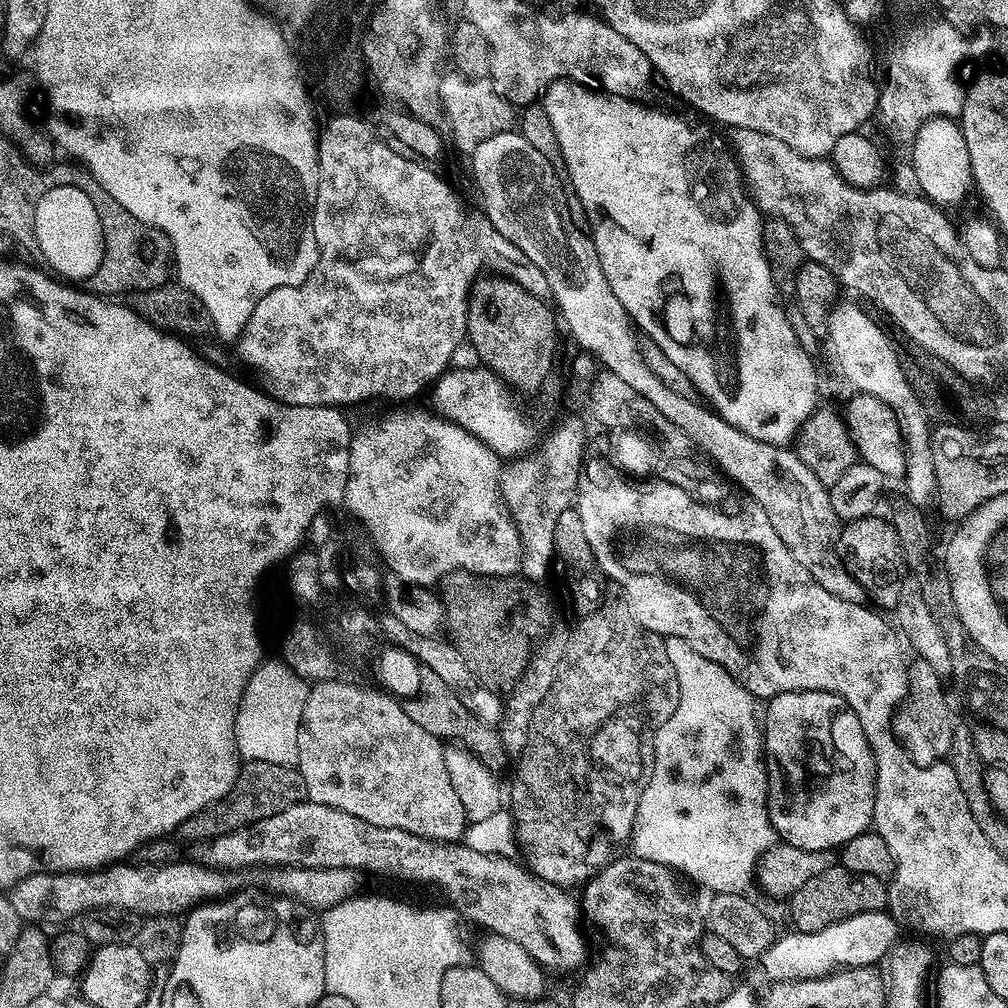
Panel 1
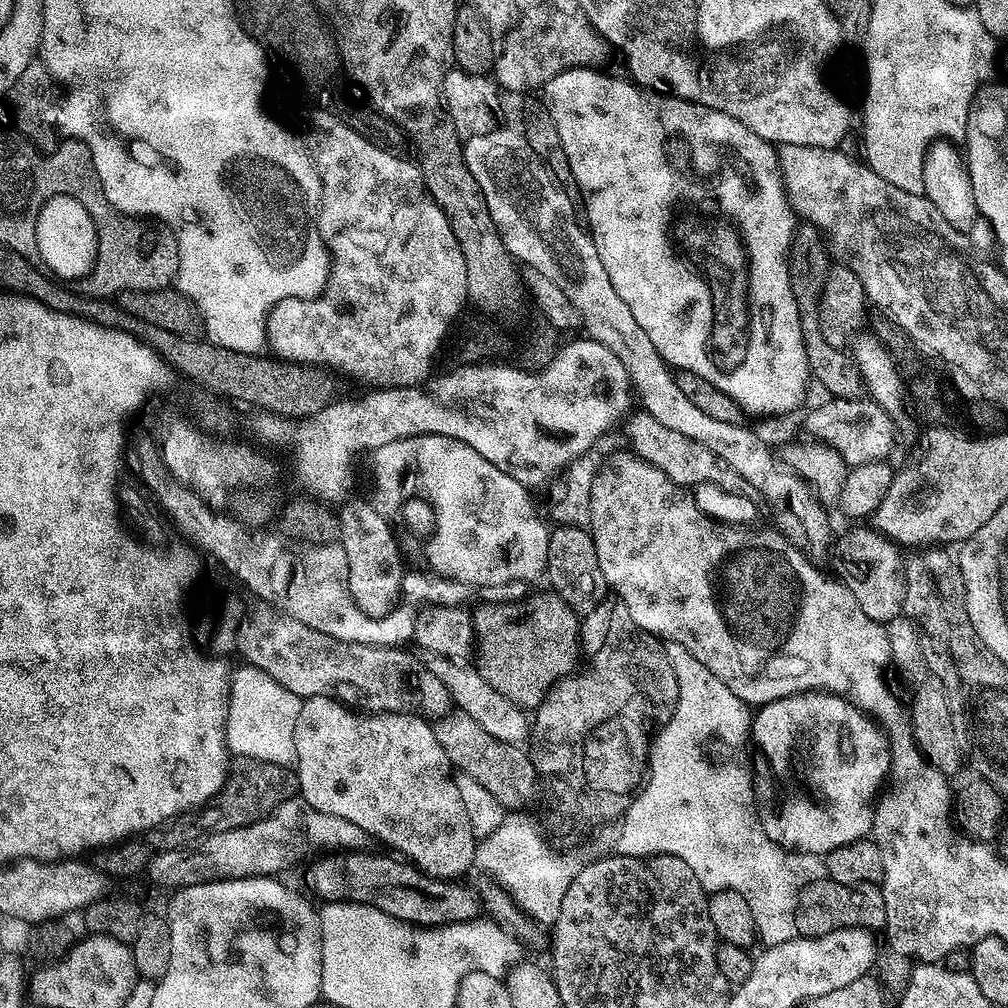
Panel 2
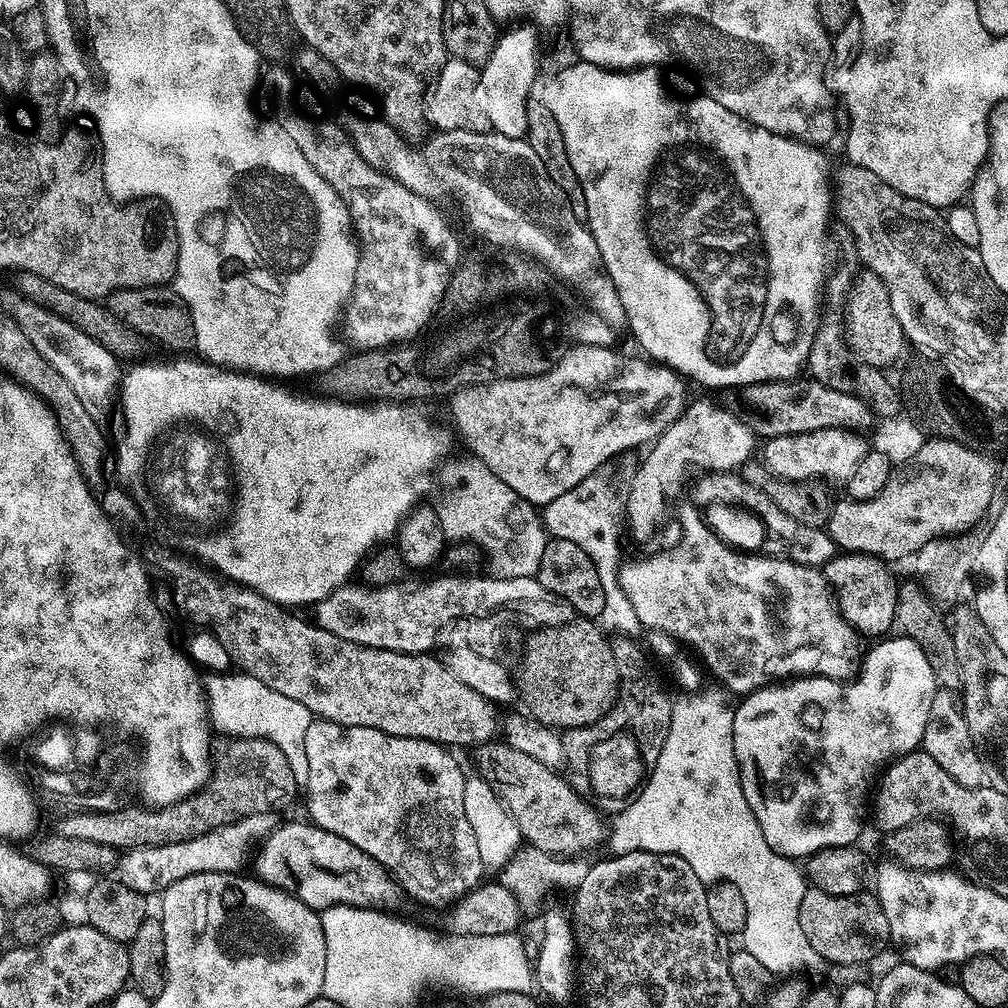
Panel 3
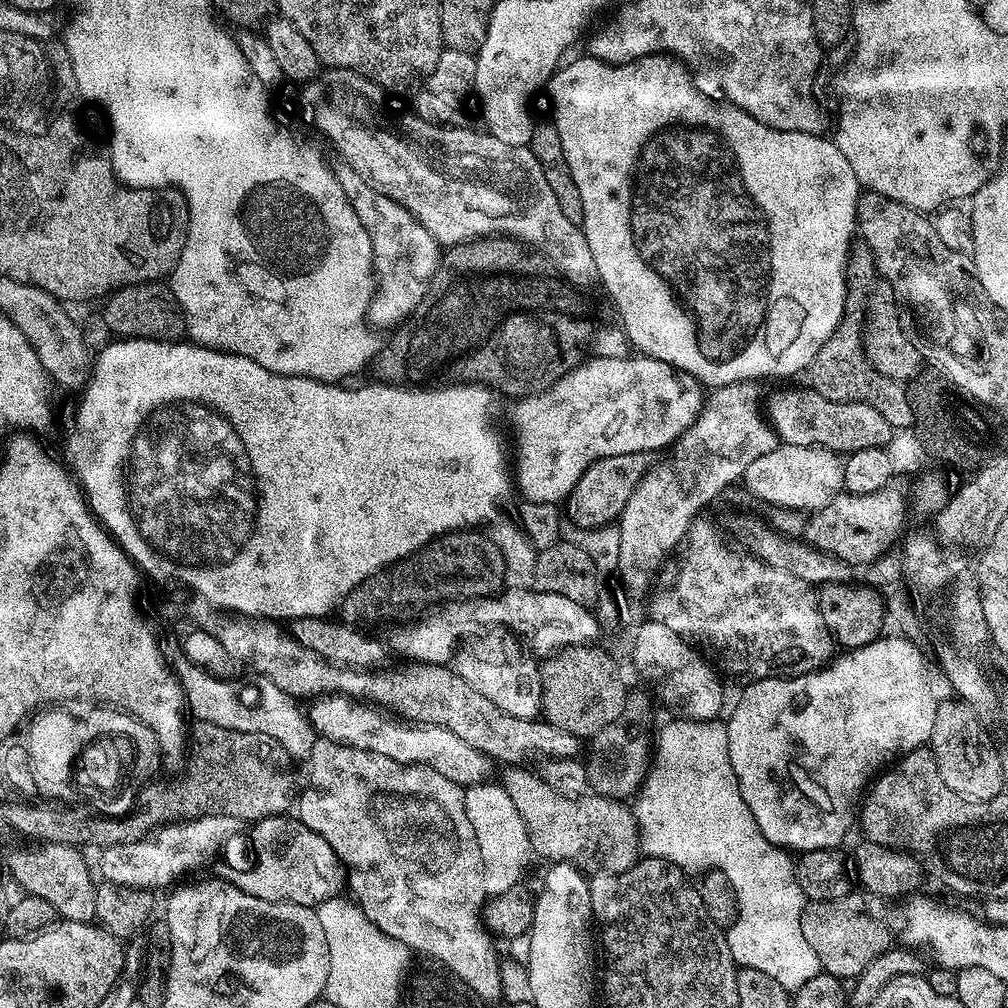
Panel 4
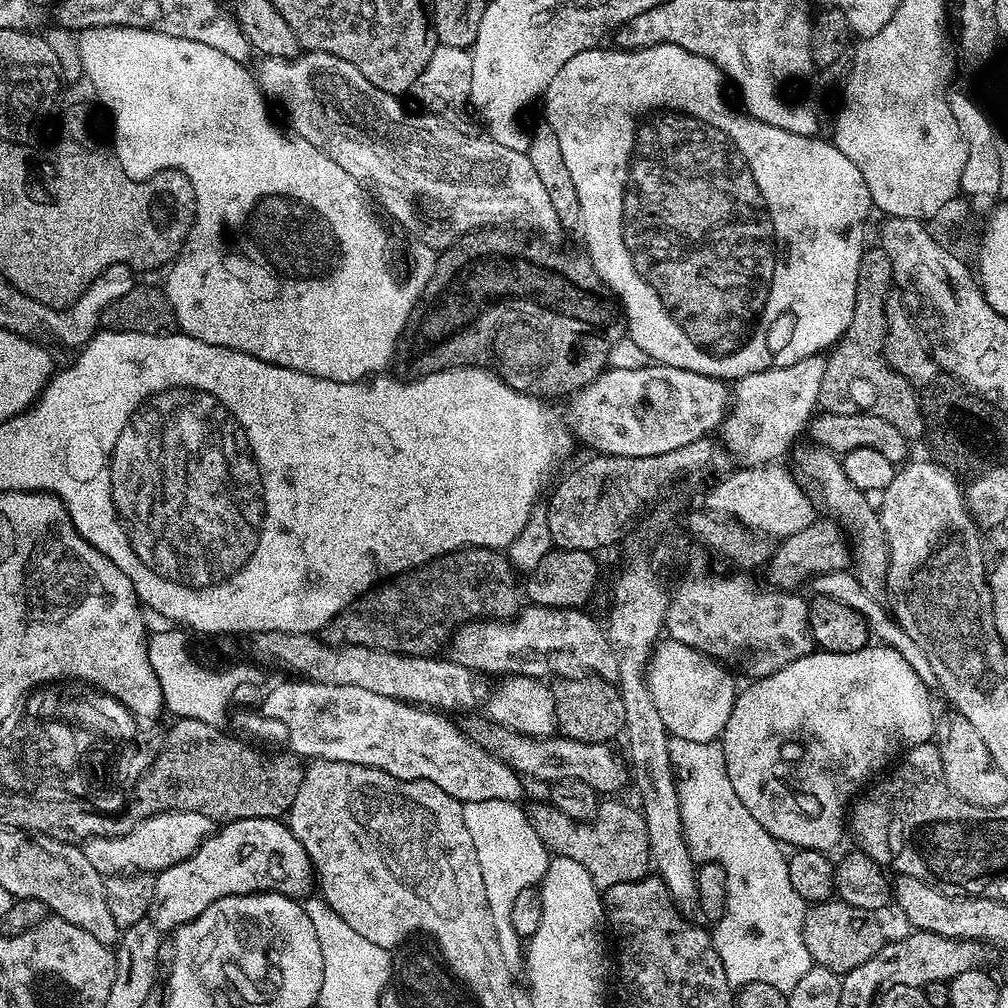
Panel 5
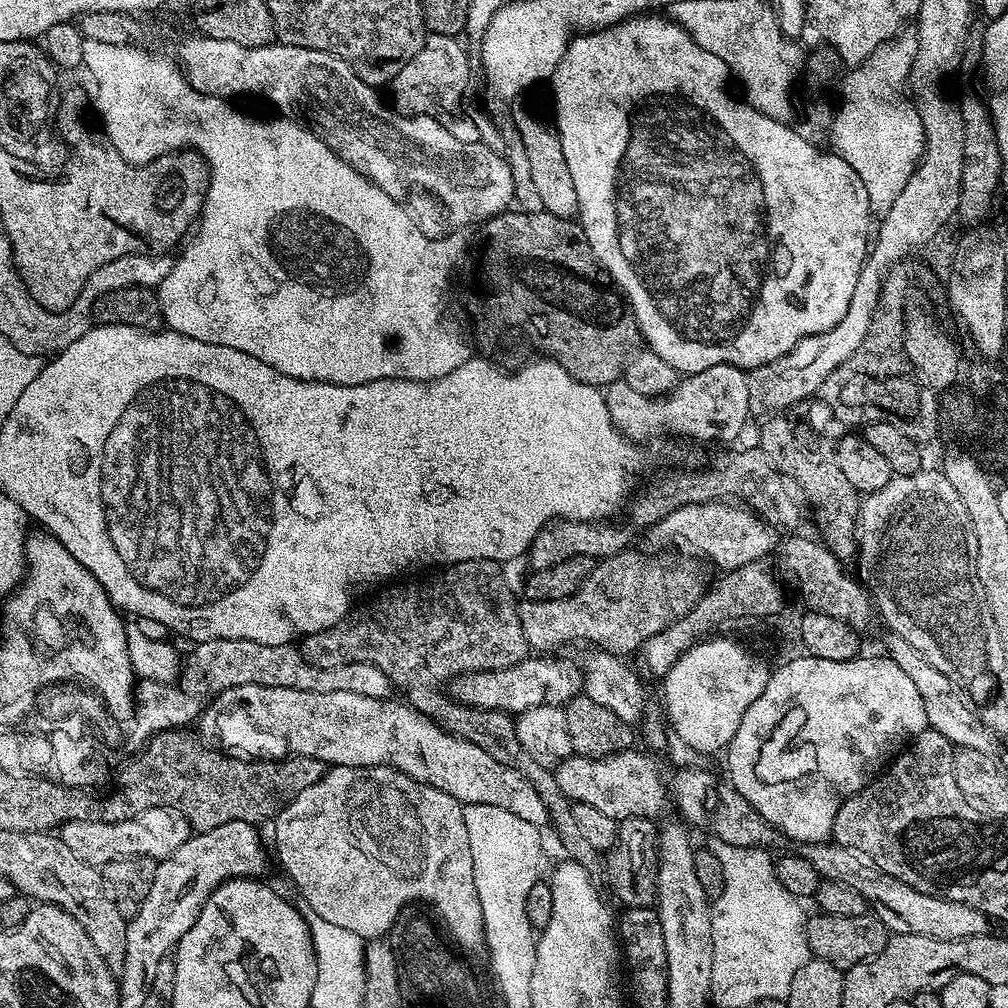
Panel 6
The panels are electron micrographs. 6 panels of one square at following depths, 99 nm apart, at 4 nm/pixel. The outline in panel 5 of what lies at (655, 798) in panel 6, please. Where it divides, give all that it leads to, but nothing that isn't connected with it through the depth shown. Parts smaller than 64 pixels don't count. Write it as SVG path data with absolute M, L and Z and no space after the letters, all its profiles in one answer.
M476 714L465 715L468 717L462 720L464 733L497 760L509 764L515 772L520 773L521 777L533 776L536 780L548 780L547 782L581 780L589 784L597 794L616 794L616 791L630 780L630 772L621 753L619 756L608 744L578 742L559 734L527 736L496 723L487 715L472 715Z

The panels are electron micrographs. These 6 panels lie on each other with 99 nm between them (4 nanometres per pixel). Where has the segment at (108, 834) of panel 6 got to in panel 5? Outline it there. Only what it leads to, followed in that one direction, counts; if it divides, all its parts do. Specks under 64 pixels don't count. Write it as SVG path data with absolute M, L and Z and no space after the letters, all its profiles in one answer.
M170 810L159 812L134 826L121 836L98 838L91 836L83 841L86 862L94 866L101 876L115 876L118 872L150 872L159 874L170 866L182 862L198 850L198 846L214 831L214 821L206 814L194 814L194 810Z

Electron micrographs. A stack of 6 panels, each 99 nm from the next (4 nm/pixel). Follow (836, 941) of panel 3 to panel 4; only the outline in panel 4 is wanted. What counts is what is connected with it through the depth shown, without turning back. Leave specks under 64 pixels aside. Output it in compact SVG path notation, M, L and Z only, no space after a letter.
M859 894L833 900L808 900L800 916L800 925L802 938L806 938L806 942L810 942L810 950L818 954L821 969L845 982L862 975L874 958L881 956L894 944L893 929L891 932L868 909L867 902Z

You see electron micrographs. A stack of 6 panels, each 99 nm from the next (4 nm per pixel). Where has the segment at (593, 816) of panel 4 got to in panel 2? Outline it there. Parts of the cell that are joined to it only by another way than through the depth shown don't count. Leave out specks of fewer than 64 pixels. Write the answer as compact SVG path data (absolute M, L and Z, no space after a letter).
M463 714L452 715L445 715L439 721L441 724L435 725L435 730L438 742L442 750L446 750L453 769L486 786L486 790L498 798L505 810L527 809L527 804L536 796L536 784L538 788L538 773L533 757L529 753L527 756L523 747L491 737L474 718Z

